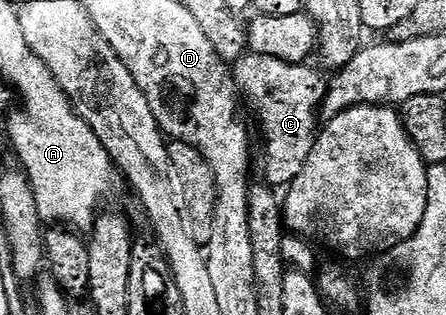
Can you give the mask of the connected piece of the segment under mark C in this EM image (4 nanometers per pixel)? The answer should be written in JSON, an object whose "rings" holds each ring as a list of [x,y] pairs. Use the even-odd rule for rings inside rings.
{"rings":[[[261,54],[262,56],[246,56],[243,58],[239,64],[236,64],[236,77],[237,82],[240,85],[241,91],[244,93],[245,99],[246,96],[251,100],[254,104],[259,104],[260,107],[266,111],[266,140],[270,143],[270,165],[267,166],[266,172],[270,175],[269,183],[271,185],[274,184],[290,184],[294,180],[298,179],[301,175],[301,178],[305,175],[307,171],[308,164],[306,166],[306,161],[309,160],[313,150],[314,150],[314,138],[316,136],[316,116],[318,114],[318,110],[324,100],[327,99],[328,96],[328,80],[325,78],[314,68],[310,67],[310,64],[292,64],[288,62],[284,62],[282,59],[276,59],[275,56],[271,56],[269,54]]]}

